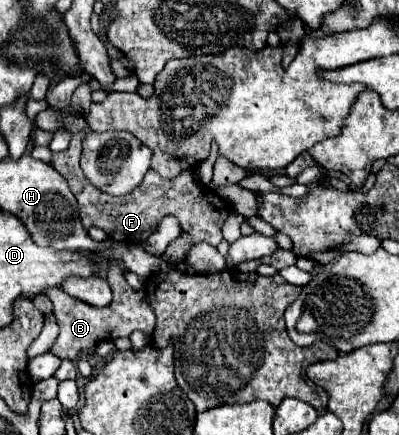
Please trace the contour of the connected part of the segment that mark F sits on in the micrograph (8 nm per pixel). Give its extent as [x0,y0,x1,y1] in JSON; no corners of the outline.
[52,133,232,245]

